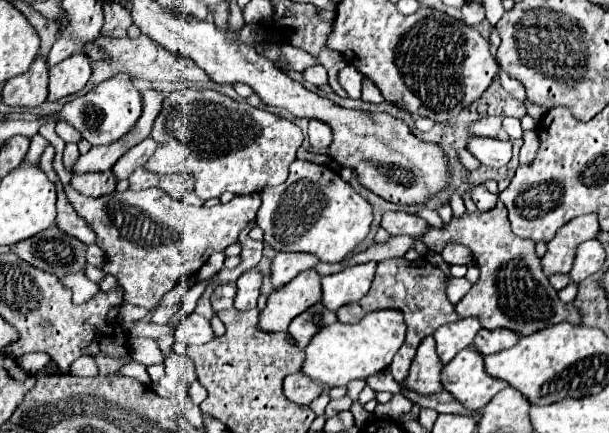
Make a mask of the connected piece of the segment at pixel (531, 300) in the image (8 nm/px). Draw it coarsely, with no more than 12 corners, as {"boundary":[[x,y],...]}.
{"boundary":[[490,211],[428,227],[422,243],[472,251],[480,279],[456,311],[518,335],[582,311],[562,303],[536,243]]}

